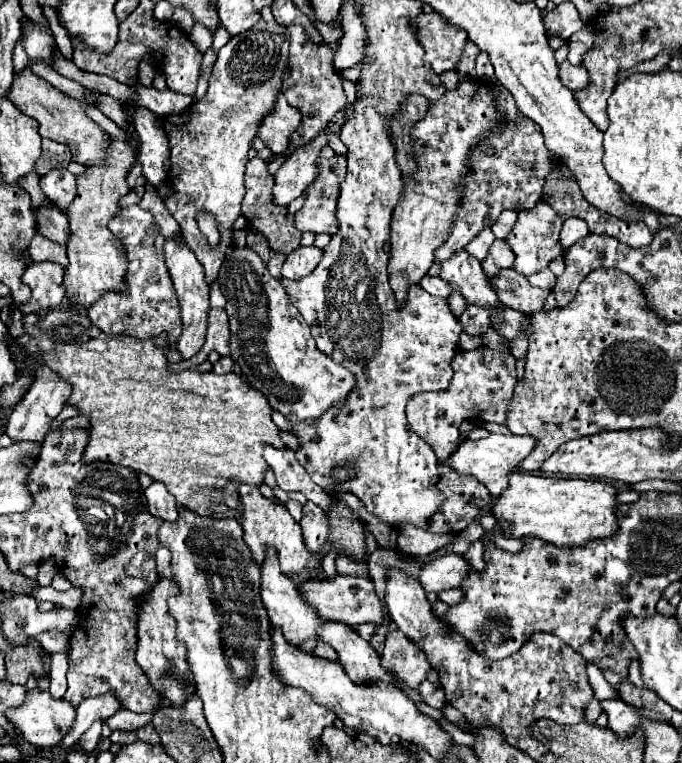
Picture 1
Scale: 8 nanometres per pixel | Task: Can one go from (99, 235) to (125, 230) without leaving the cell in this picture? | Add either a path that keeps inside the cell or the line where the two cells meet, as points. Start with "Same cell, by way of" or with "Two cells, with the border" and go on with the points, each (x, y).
Two cells, with the border (126, 286), (125, 248), (121, 240), (116, 235), (113, 235), (113, 232), (109, 231), (108, 228), (109, 221), (115, 217), (121, 205)

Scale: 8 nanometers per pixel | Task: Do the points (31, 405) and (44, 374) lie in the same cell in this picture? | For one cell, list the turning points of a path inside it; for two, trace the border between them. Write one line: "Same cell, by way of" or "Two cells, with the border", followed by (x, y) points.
Same cell, by way of (37, 390)

